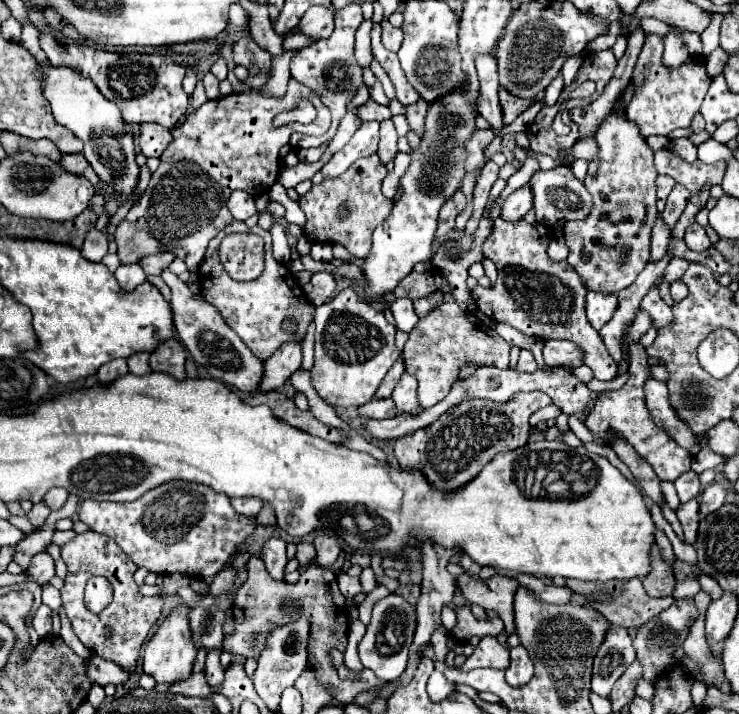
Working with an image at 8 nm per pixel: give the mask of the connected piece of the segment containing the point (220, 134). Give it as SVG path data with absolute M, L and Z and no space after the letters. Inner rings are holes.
M290 79L288 93L282 99L264 97L252 89L248 93L232 93L204 103L198 111L192 111L186 117L182 127L172 129L174 141L160 157L160 167L152 173L144 197L118 223L114 237L120 261L136 263L142 255L172 251L188 265L190 273L196 273L210 239L234 221L226 207L230 193L236 189L248 191L254 197L268 193L278 181L278 153L280 147L288 143L290 135L324 135L330 123L330 111L320 97L314 91L308 91L302 83L296 83L296 79ZM302 97L316 107L316 121L310 125L292 123L286 127L274 127L272 119L276 113L296 109Z

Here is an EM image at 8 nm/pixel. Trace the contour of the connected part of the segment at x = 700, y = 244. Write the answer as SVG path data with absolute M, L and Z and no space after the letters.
M692 223L686 231L686 237L684 237L686 245L692 249L692 251L706 251L712 247L712 241L710 237L706 235L706 229L698 223Z

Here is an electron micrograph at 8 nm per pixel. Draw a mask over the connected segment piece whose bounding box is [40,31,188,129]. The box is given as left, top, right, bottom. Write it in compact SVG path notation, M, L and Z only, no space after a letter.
M40 31L40 47L52 63L68 63L72 67L80 67L80 71L84 71L96 83L96 87L100 87L102 95L120 107L128 123L160 123L162 127L170 129L188 111L188 95L182 89L186 67L176 63L172 55L118 55L88 47L84 43L62 45L48 31Z

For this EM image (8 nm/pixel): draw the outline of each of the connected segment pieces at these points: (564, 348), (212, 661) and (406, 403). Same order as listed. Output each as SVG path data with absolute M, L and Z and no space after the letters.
M546 341L544 343L544 363L550 367L568 367L576 369L582 365L582 355L578 347L572 347L564 341Z
M209 651L205 661L205 677L210 686L215 686L215 691L220 688L224 679L224 669L220 665L222 651Z
M404 373L402 379L398 381L394 393L392 393L392 399L396 403L396 409L400 413L412 413L416 411L420 405L418 405L418 399L416 399L416 389L418 389L418 383L412 375Z

